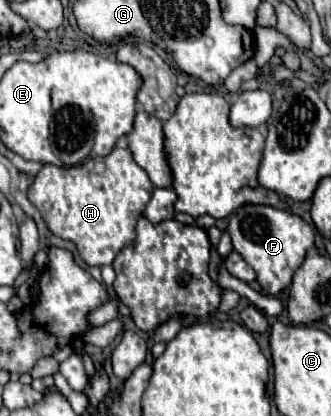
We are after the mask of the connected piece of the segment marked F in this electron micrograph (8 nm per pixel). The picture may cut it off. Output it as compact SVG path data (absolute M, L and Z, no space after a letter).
M245 205L241 209L237 209L235 215L229 217L229 227L227 227L231 239L233 239L233 249L237 253L241 253L241 257L255 269L257 273L257 283L263 287L265 293L269 295L277 295L283 289L287 289L293 281L293 273L295 269L305 261L307 251L313 247L315 243L315 233L313 227L307 225L305 219L301 219L299 215L291 215L289 211L281 211L269 205Z

